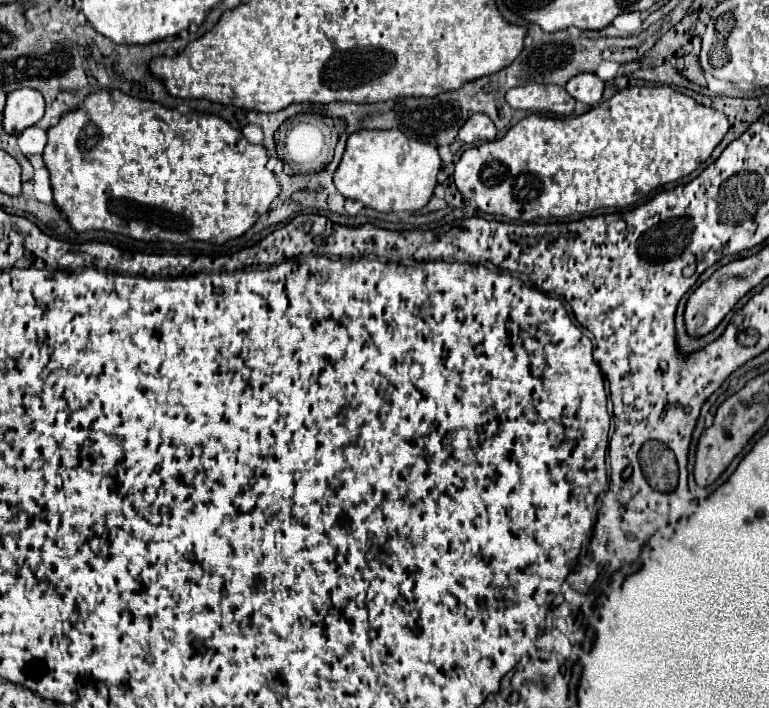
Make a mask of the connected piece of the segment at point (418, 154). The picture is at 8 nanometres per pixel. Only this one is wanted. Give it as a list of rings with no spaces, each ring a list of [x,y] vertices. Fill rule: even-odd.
[[[357,130],[349,136],[339,168],[333,174],[335,188],[351,200],[379,212],[417,212],[427,206],[437,186],[441,158],[435,146],[407,138],[401,130]]]

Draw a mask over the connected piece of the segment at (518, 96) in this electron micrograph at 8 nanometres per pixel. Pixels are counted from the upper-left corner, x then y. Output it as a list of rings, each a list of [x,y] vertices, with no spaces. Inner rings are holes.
[[[527,84],[507,92],[505,100],[515,110],[527,112],[551,112],[557,116],[569,116],[575,108],[575,100],[567,94],[565,88]]]

